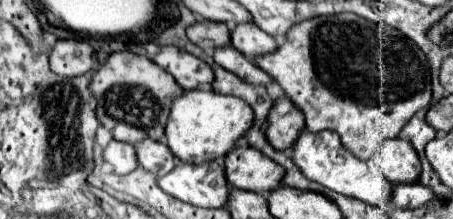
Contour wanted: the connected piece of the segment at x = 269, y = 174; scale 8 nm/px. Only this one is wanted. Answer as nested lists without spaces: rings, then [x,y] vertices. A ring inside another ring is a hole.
[[[233,148],[225,158],[225,172],[229,184],[241,190],[251,190],[257,194],[269,194],[283,184],[285,168],[269,160],[255,148]]]

